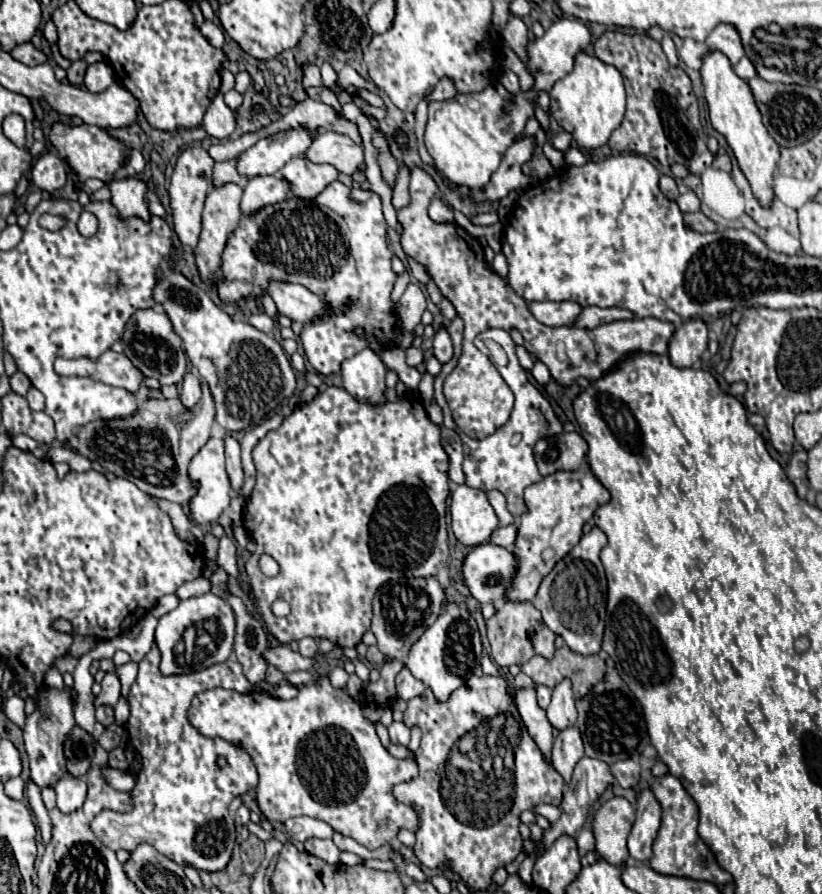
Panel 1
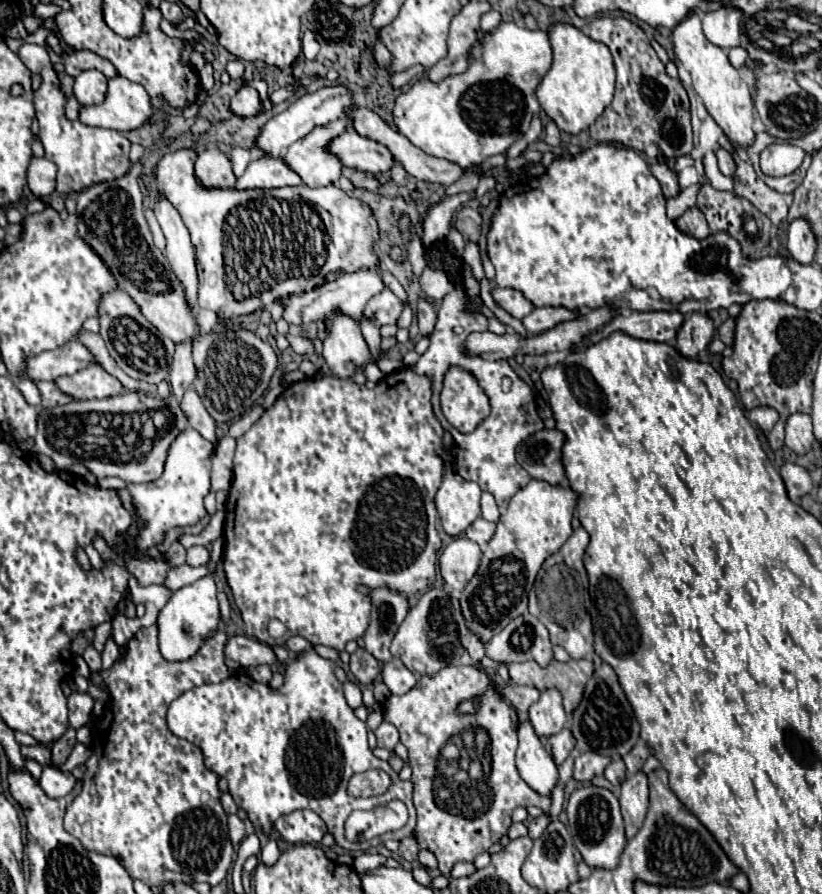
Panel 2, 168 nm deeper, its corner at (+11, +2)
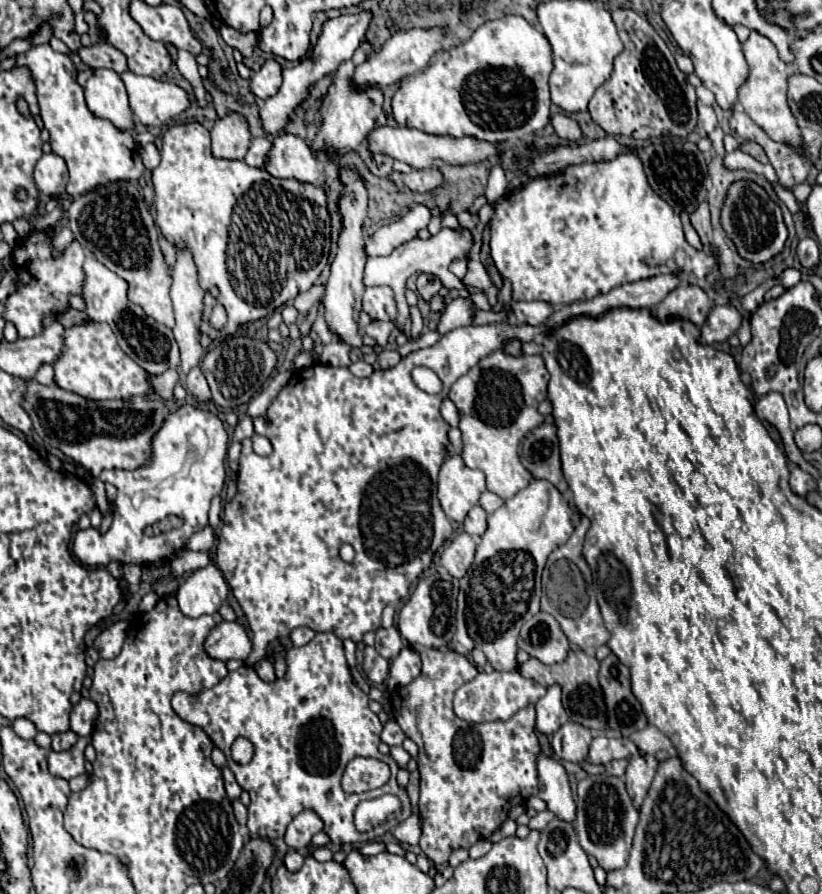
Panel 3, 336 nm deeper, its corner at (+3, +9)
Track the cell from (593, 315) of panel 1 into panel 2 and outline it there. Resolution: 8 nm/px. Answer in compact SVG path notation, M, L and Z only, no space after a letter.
M541 307L541 309L533 309L527 317L523 317L523 325L529 333L541 333L547 331L549 327L555 327L561 321L569 321L577 317L577 311L569 311L565 307Z

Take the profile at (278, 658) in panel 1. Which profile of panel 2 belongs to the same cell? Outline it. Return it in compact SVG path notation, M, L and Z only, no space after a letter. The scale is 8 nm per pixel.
M233 635L225 643L225 661L233 661L239 667L273 665L275 663L275 653L269 645L259 643L253 637Z

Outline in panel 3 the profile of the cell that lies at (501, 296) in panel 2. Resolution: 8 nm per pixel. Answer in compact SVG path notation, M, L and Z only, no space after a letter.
M475 256L475 258L471 258L469 260L469 268L467 268L467 276L463 278L463 282L465 284L469 284L469 286L477 286L477 288L481 288L487 296L489 296L489 300L491 300L491 304L495 304L495 296L497 296L497 286L493 284L493 280L491 280L491 276L487 274L487 270L485 270L485 266L483 266L483 262Z

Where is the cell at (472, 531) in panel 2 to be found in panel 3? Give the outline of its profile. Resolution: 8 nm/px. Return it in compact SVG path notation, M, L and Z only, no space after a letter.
M473 506L463 526L465 526L465 532L469 532L471 536L477 536L477 538L483 536L487 530L487 512L481 506Z

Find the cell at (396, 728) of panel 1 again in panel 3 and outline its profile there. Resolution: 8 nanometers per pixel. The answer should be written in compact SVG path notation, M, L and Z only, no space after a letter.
M387 720L387 724L383 726L383 732L381 732L381 740L389 746L395 746L395 744L401 744L405 740L405 732L401 730L401 726L397 724L397 720Z

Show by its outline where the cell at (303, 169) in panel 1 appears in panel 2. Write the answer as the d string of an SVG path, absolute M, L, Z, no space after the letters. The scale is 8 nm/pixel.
M341 117L337 121L331 121L327 125L321 125L321 127L315 127L305 139L299 139L297 143L293 143L287 153L285 153L285 161L289 163L289 167L303 179L305 185L309 187L325 187L325 185L333 185L341 179L341 169L343 169L343 163L337 159L337 155L333 155L327 145L337 137L337 135L343 135L347 129L351 127L351 119L349 117Z

